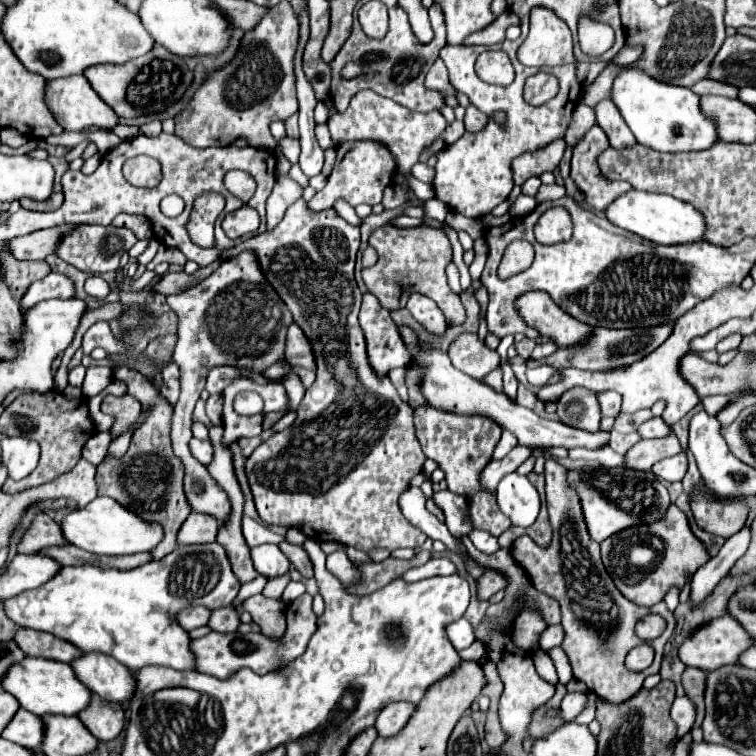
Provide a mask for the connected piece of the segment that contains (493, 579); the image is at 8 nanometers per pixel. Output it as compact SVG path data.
M485 570L483 576L477 580L477 598L479 600L489 600L497 590L503 590L505 586L505 576L495 572L495 570Z

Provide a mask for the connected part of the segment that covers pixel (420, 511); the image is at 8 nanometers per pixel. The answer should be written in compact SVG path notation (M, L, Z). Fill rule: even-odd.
M407 488L401 496L399 496L399 508L403 512L403 516L417 526L419 530L423 530L429 538L433 540L441 540L447 546L447 552L459 554L459 542L451 536L451 532L447 530L447 526L443 522L439 522L427 508L425 508L425 494L421 492L421 488Z

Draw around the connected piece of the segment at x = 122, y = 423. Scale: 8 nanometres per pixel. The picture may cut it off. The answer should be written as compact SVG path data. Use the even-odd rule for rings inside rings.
M126 394L119 399L111 402L104 401L101 404L101 410L105 414L113 414L115 416L115 424L113 424L113 436L121 434L123 430L127 430L129 426L133 426L133 422L138 418L138 401L131 395Z

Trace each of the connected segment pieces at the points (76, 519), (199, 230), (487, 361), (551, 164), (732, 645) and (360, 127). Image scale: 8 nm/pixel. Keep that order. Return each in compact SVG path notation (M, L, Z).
M99 496L99 498L91 500L85 508L77 508L77 510L65 514L59 528L61 528L63 538L71 546L83 548L83 550L97 554L97 556L149 552L163 538L163 532L159 530L159 526L147 524L145 520L139 520L139 516L135 516L133 512L127 512L123 506L119 506L115 500L111 500L107 496Z
M203 192L195 198L189 222L185 224L193 244L201 248L213 248L215 236L213 226L225 206L225 198L219 192Z
M461 332L449 346L451 364L469 374L471 378L483 378L487 372L495 370L501 364L501 358L495 350L489 350L483 340L473 332Z
M557 138L553 142L549 142L547 146L533 150L533 152L525 152L521 156L517 156L511 164L513 170L513 180L517 186L521 186L527 178L531 176L541 176L543 172L553 172L565 152L565 140Z
M721 616L721 618L713 618L707 624L703 624L701 628L697 628L689 638L683 640L681 648L679 648L679 660L685 666L695 666L699 670L715 670L723 664L735 664L739 658L739 652L747 650L747 646L753 644L753 638L747 636L747 632L743 632L743 628L739 626L737 620L733 620L731 616Z
M361 90L351 98L351 104L345 112L337 112L333 118L329 118L329 130L331 140L335 146L347 142L347 140L373 140L383 144L385 148L391 148L391 156L395 158L395 164L401 172L411 172L411 166L419 162L419 154L445 130L447 122L439 110L433 112L413 112L409 108L399 106L399 124L397 124L397 104L389 98L379 96L371 90Z

